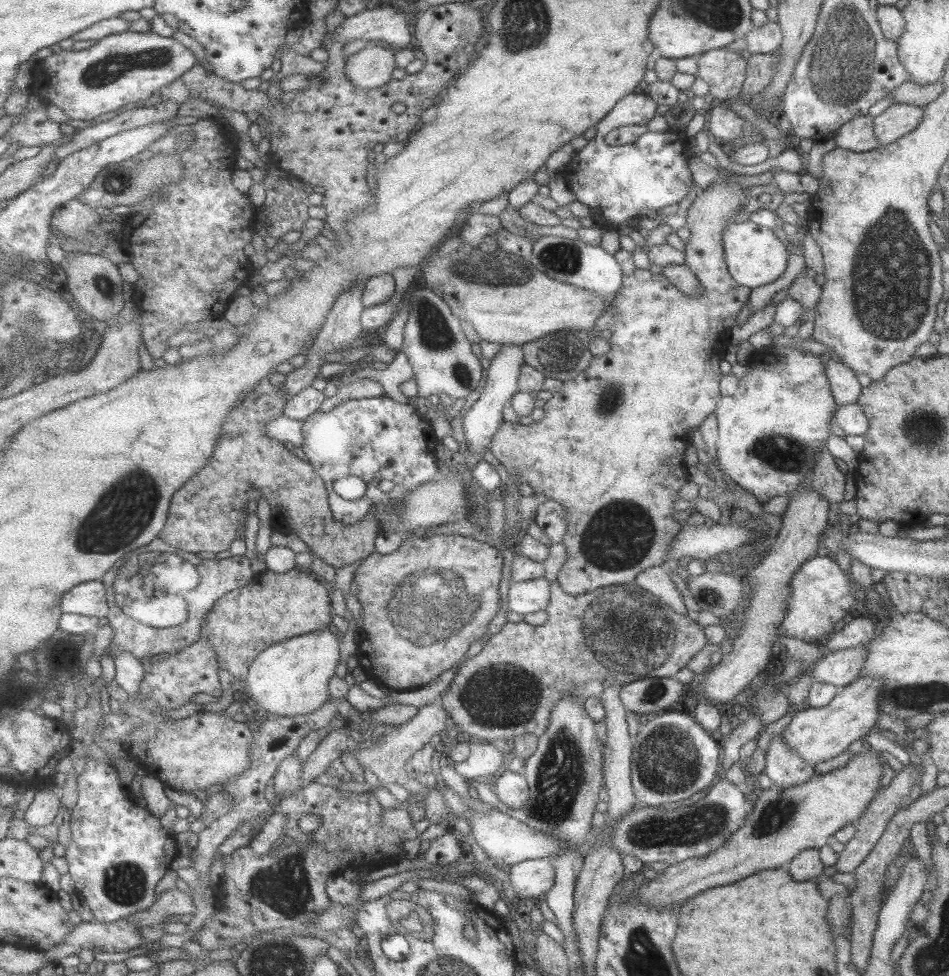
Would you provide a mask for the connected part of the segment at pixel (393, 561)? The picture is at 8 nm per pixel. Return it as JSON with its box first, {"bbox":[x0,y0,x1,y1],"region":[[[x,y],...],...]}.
{"bbox":[354,535,504,691],"region":[[[412,535],[410,538],[404,539],[400,548],[391,554],[380,554],[378,552],[372,554],[364,560],[364,564],[356,570],[354,581],[358,586],[357,597],[364,608],[364,626],[362,628],[361,643],[359,650],[361,656],[359,658],[362,675],[370,677],[388,687],[391,691],[418,689],[420,687],[434,682],[436,678],[440,678],[446,670],[454,668],[472,648],[472,644],[481,640],[488,635],[490,626],[494,622],[494,618],[500,612],[500,584],[504,580],[504,555],[493,546],[492,543],[483,542],[476,538],[462,535],[430,535],[420,537]]]}

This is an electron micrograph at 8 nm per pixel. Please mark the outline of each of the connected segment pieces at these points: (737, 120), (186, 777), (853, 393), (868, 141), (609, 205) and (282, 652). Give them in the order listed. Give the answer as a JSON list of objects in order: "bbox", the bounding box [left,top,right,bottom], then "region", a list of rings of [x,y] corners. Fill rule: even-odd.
[{"bbox":[706,107,745,145],"region":[[[728,107],[708,108],[706,128],[724,145],[743,136],[742,125],[745,121]]]},{"bbox":[100,638,256,794],"region":[[[203,638],[186,650],[170,657],[148,656],[142,661],[146,666],[146,680],[142,682],[140,696],[124,695],[121,703],[124,716],[113,711],[105,714],[104,729],[100,732],[102,738],[119,741],[124,746],[124,755],[144,768],[147,774],[158,775],[169,786],[190,794],[200,789],[205,789],[209,793],[219,790],[230,778],[236,778],[244,774],[248,768],[252,768],[252,760],[254,760],[252,742],[256,738],[256,732],[248,726],[246,720],[222,715],[221,712],[208,711],[197,711],[186,719],[175,720],[173,717],[177,708],[193,701],[194,697],[200,693],[224,692],[222,682],[220,682],[220,670],[222,670],[220,655],[209,640]]]},{"bbox":[825,357,863,407],"region":[[[833,357],[825,364],[825,374],[837,407],[857,403],[863,387],[851,368]]]},{"bbox":[833,115,880,152],"region":[[[864,115],[845,122],[833,135],[838,148],[851,152],[869,152],[880,147],[874,136],[873,117]]]},{"bbox":[561,92,692,227],"region":[[[632,92],[620,99],[615,108],[600,120],[596,126],[596,135],[594,140],[589,140],[584,148],[578,150],[574,155],[574,162],[568,165],[568,172],[561,171],[568,179],[570,186],[577,194],[577,200],[588,204],[590,208],[597,213],[597,218],[603,220],[605,224],[611,227],[618,227],[622,222],[628,222],[637,218],[638,214],[648,208],[648,210],[660,210],[670,204],[676,204],[686,198],[690,192],[692,184],[692,173],[688,167],[690,153],[687,149],[688,135],[670,132],[652,132],[647,131],[642,134],[634,143],[626,145],[611,146],[604,141],[608,132],[619,126],[628,126],[631,124],[648,124],[659,111],[662,111],[656,102],[648,96],[647,93]]]},{"bbox":[247,628,342,716],"region":[[[331,628],[295,637],[267,648],[251,666],[247,690],[253,697],[252,709],[278,716],[302,716],[319,711],[333,696],[332,679],[342,658],[338,634]]]}]

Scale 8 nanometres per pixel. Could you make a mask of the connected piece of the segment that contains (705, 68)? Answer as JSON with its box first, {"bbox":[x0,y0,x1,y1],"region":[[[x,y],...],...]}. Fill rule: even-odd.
{"bbox":[695,48,747,101],"region":[[[720,48],[704,52],[698,55],[698,72],[695,76],[702,78],[709,85],[709,94],[714,96],[714,99],[720,101],[738,98],[747,72],[747,60],[740,55],[730,51],[728,48]]]}

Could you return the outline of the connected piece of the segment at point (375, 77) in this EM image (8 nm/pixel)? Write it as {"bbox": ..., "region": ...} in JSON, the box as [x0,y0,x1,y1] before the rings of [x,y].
{"bbox":[348,43,397,90],"region":[[[369,43],[364,49],[352,54],[348,61],[350,80],[366,90],[383,87],[394,80],[397,49],[393,46],[384,48]]]}

